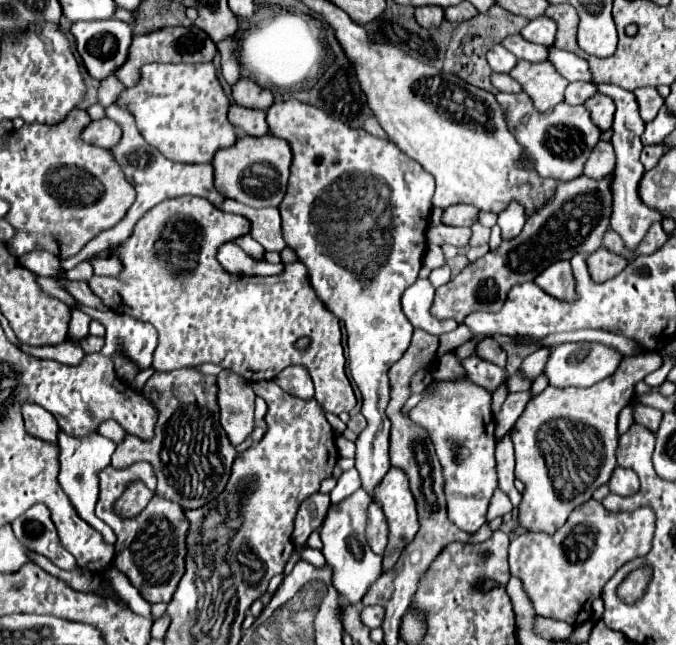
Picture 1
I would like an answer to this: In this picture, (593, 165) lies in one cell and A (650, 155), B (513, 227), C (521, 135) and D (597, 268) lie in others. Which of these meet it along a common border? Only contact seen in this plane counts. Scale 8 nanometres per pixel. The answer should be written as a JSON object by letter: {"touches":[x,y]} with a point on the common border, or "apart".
{"A":"apart","B":"apart","C":{"touches":[589,155]},"D":"apart"}

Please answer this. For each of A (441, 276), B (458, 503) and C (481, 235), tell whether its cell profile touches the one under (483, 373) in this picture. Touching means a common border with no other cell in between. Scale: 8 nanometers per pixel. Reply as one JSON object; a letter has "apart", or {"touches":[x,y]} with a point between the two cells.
{"A":"apart","B":{"touches":[478,385]},"C":"apart"}

